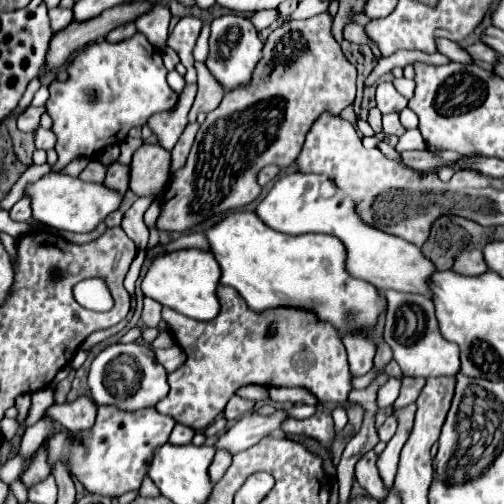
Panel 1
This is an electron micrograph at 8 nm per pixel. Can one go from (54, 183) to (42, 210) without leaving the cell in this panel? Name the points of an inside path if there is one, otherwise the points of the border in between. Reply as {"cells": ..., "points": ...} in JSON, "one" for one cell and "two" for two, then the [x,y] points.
{"cells":"one","points":[[51,200]]}

